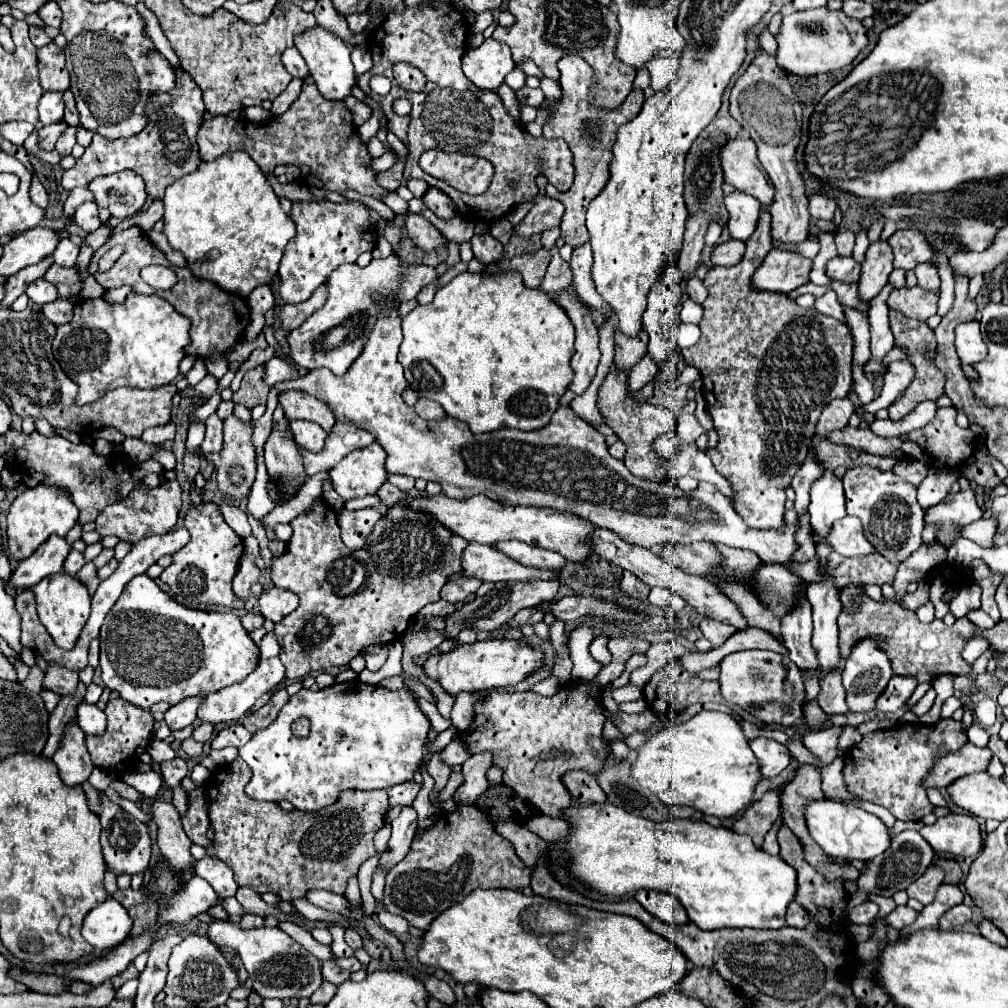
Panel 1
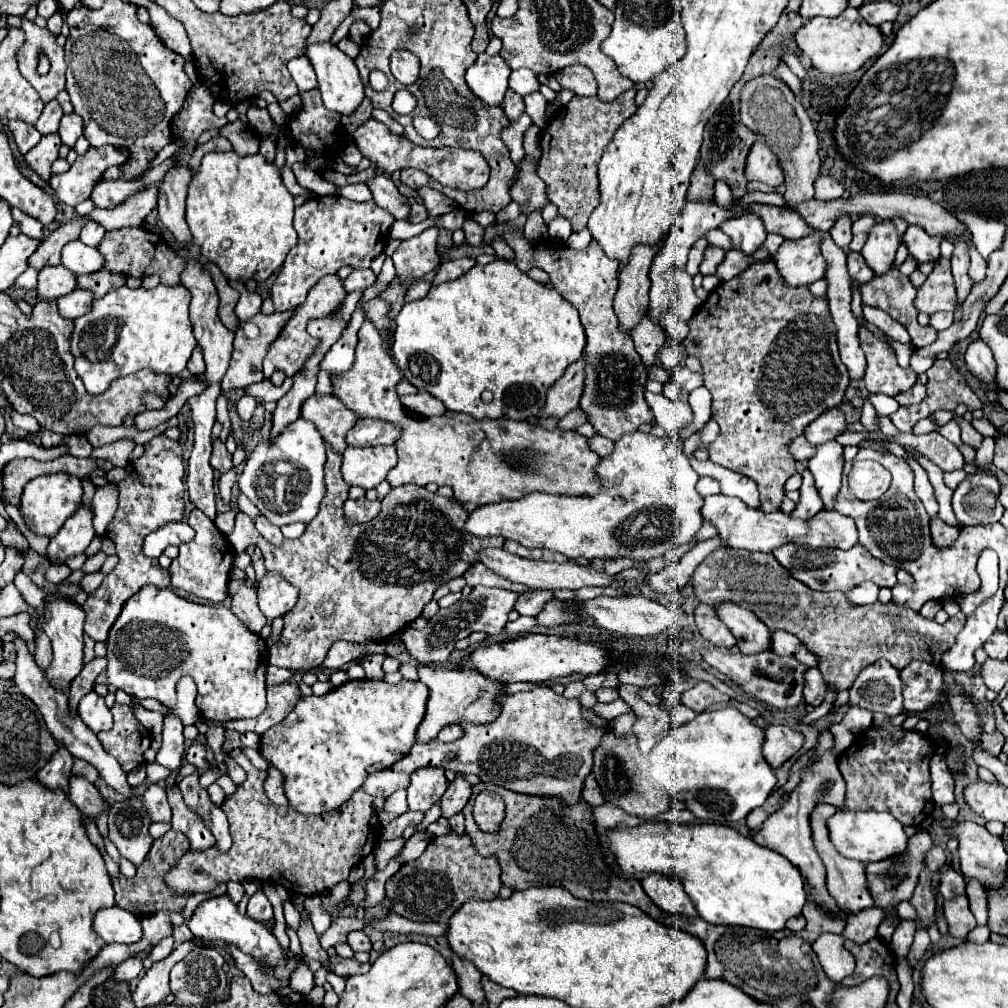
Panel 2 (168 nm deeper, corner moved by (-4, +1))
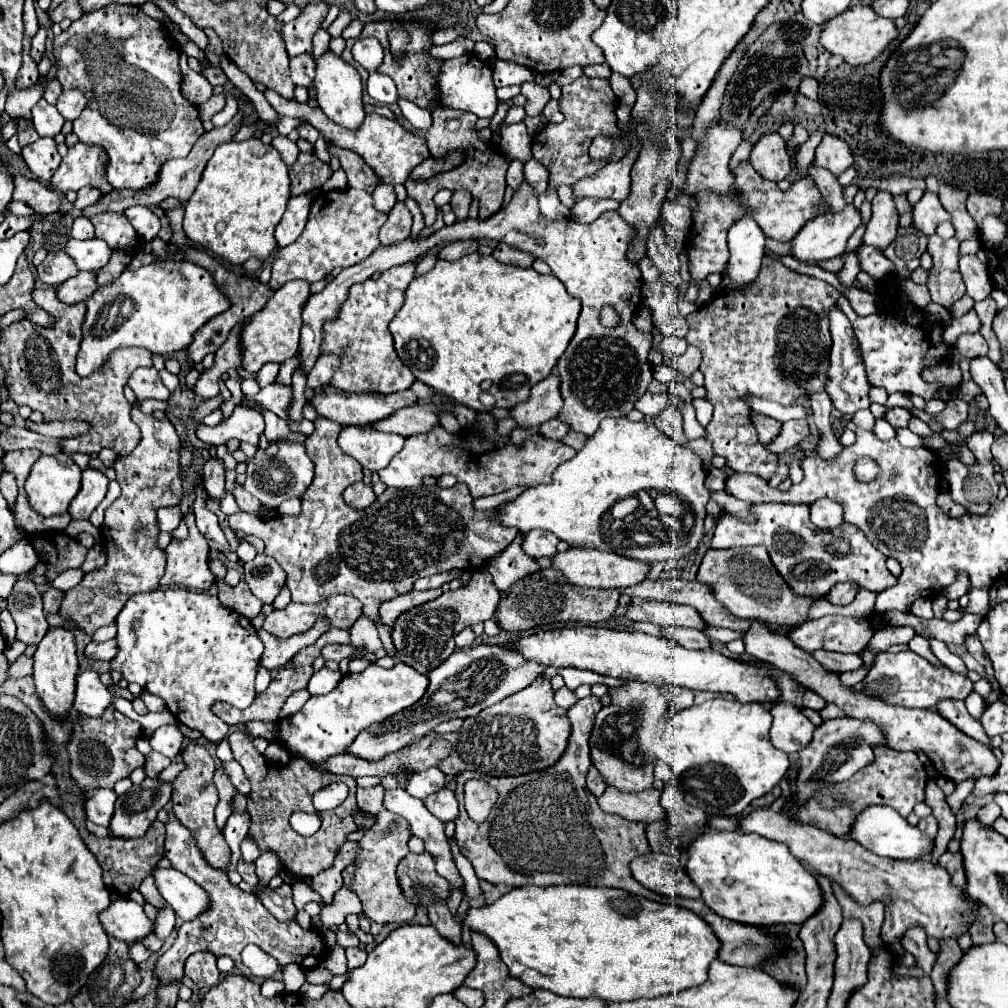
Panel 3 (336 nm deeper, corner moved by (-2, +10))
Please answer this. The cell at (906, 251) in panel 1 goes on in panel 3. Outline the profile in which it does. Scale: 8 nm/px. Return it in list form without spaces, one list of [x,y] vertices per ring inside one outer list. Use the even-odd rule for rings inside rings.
[[[924,191],[924,197],[914,205],[912,217],[914,217],[914,221],[912,221],[914,229],[918,229],[920,233],[924,233],[926,237],[934,235],[938,223],[950,219],[950,215],[946,213],[946,209],[938,201],[938,195],[930,193],[930,191]]]

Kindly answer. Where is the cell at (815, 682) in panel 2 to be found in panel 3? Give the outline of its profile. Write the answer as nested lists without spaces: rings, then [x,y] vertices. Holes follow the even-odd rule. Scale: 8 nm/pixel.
[[[806,691],[804,697],[802,697],[802,703],[804,703],[804,707],[810,707],[810,709],[814,709],[814,711],[824,709],[824,705],[826,705],[826,701],[824,701],[820,695],[816,695],[814,691]]]

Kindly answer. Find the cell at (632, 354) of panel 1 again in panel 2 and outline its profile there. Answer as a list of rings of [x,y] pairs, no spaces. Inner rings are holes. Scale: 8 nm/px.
[[[662,242],[658,246],[636,246],[636,250],[632,250],[632,258],[628,258],[628,266],[622,266],[618,274],[620,288],[614,298],[614,310],[620,320],[620,328],[626,332],[630,332],[648,312],[648,270],[660,246]]]

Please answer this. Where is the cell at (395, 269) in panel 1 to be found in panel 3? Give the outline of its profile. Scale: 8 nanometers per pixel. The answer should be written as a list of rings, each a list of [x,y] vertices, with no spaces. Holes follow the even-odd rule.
[[[290,281],[280,287],[268,305],[256,313],[244,327],[242,333],[242,347],[244,347],[244,369],[258,373],[264,363],[284,363],[286,359],[294,357],[298,351],[298,337],[302,327],[302,307],[310,297],[310,283],[308,281]]]

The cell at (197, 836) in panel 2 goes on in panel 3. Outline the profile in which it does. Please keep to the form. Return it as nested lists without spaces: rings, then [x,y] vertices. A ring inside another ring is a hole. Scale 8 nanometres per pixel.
[[[170,809],[168,825],[166,825],[166,857],[170,859],[174,869],[182,871],[184,875],[194,879],[198,885],[202,885],[202,889],[206,889],[210,893],[210,899],[214,901],[214,909],[210,909],[210,913],[202,913],[202,917],[196,917],[194,921],[188,921],[178,929],[178,937],[176,937],[174,945],[164,955],[160,955],[160,959],[156,961],[154,977],[158,981],[182,983],[182,977],[184,977],[182,965],[184,965],[186,957],[190,953],[202,951],[202,949],[214,951],[216,957],[222,957],[222,955],[232,957],[236,967],[242,971],[242,975],[246,975],[248,979],[252,979],[258,985],[262,985],[264,979],[254,977],[248,971],[248,967],[244,967],[244,963],[240,961],[240,953],[248,943],[256,943],[266,953],[276,957],[280,967],[288,965],[288,963],[296,963],[304,969],[314,969],[326,959],[328,949],[324,945],[324,939],[316,931],[304,931],[304,929],[300,929],[298,923],[286,925],[286,923],[276,921],[276,917],[262,905],[262,901],[254,893],[244,893],[240,887],[234,887],[228,881],[228,875],[224,871],[218,871],[212,865],[208,865],[206,857],[202,857],[202,851],[198,849],[198,843],[194,839],[196,839],[194,833],[188,827],[184,827],[180,823],[180,819],[174,815],[174,811]]]

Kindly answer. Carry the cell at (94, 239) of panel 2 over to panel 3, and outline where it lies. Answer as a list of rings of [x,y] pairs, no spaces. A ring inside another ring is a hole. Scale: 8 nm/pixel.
[[[76,217],[74,219],[74,225],[70,229],[70,237],[76,237],[76,239],[92,239],[94,237],[94,225],[90,223],[90,219],[86,217]]]

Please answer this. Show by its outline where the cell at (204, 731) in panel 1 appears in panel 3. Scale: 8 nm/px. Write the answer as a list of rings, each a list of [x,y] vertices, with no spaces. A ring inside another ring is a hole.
[[[198,743],[186,745],[184,751],[182,751],[182,759],[186,763],[186,769],[180,771],[178,777],[172,781],[172,787],[174,787],[174,791],[172,791],[172,809],[180,817],[182,825],[192,829],[192,833],[196,835],[198,847],[206,855],[206,861],[212,867],[224,871],[228,861],[230,861],[230,849],[224,841],[224,835],[220,833],[220,829],[214,823],[214,809],[218,805],[218,789],[214,785],[214,771],[216,771],[214,759],[206,751],[206,747],[198,745]]]

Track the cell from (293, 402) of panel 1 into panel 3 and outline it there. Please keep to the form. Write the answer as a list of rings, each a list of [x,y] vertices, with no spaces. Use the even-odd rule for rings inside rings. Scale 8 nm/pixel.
[[[326,385],[326,387],[320,387],[314,391],[310,405],[316,409],[316,413],[320,417],[326,417],[340,425],[368,425],[368,423],[380,421],[382,417],[388,417],[390,413],[394,413],[394,409],[412,405],[414,401],[416,401],[416,395],[410,389],[398,391],[394,395],[372,395],[372,393],[348,393],[348,391],[336,389],[332,385]]]

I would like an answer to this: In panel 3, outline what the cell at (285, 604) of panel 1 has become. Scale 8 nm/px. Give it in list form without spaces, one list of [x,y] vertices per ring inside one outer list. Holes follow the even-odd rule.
[[[256,555],[250,563],[244,563],[244,581],[248,583],[250,591],[262,601],[262,603],[272,603],[276,599],[276,595],[282,591],[282,587],[286,585],[286,573],[280,567],[280,563],[274,557],[268,555]]]

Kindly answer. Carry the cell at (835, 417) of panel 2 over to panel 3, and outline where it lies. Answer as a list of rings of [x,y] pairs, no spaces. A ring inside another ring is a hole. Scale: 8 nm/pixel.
[[[802,419],[802,421],[786,421],[782,425],[782,433],[768,445],[768,449],[772,453],[782,453],[786,449],[798,447],[798,443],[804,441],[808,435],[810,435],[810,431],[808,431],[806,419]]]

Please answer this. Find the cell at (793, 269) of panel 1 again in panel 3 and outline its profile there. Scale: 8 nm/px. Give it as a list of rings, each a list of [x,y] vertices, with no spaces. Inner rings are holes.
[[[846,205],[846,209],[838,215],[824,213],[808,221],[800,233],[788,241],[792,257],[808,265],[818,265],[820,261],[838,257],[844,253],[846,241],[858,225],[860,213],[854,209],[854,205]]]

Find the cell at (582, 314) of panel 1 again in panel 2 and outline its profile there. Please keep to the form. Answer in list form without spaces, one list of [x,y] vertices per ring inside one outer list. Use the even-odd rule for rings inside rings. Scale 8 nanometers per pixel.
[[[584,360],[570,364],[568,370],[554,382],[546,394],[544,410],[540,410],[538,418],[564,418],[572,412],[582,396],[584,388]]]

